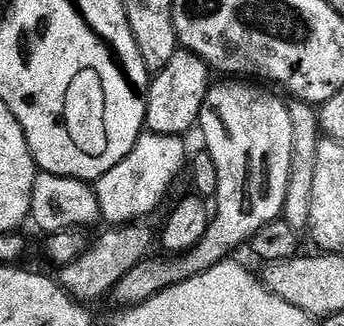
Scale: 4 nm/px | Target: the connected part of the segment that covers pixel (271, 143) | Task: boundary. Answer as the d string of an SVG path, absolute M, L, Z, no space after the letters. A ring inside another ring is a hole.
M238 80L231 82L234 82L231 86L218 84L218 126L217 130L210 130L210 139L205 142L218 169L218 211L213 211L205 236L185 254L169 260L147 257L124 275L112 291L119 307L136 306L170 286L208 272L216 264L227 261L233 250L245 247L260 228L282 218L292 164L290 107L266 90L241 86Z

